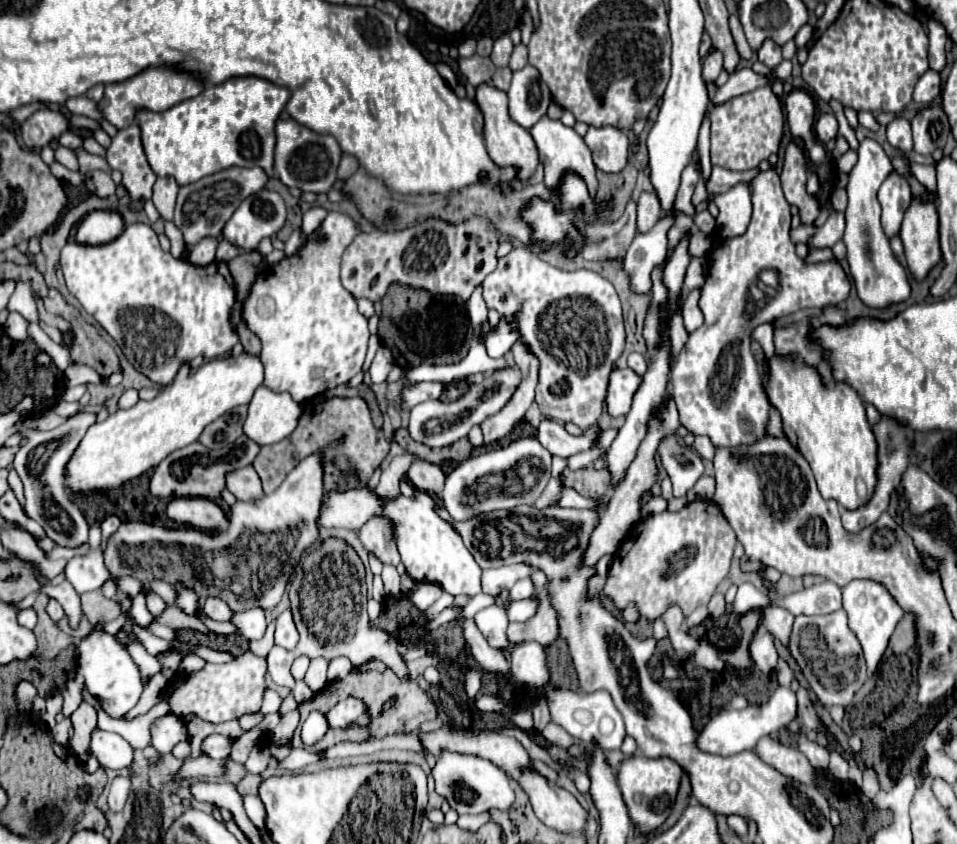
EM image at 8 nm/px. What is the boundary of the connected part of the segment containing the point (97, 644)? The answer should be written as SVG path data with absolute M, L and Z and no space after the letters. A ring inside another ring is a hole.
M97 624L91 634L81 640L81 644L77 646L77 654L77 672L85 678L87 690L111 718L121 720L131 708L135 708L143 692L137 664L131 660L129 652L119 644L119 640L113 634L105 632L103 624Z

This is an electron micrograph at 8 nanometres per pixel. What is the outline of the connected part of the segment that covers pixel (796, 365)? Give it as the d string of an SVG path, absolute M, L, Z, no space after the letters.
M773 354L767 360L767 372L769 372L769 380L765 386L765 394L771 400L771 406L775 406L781 414L783 434L809 462L821 496L833 498L849 510L863 506L871 498L873 488L875 488L875 480L877 480L875 478L877 442L875 442L875 436L871 432L871 424L867 422L861 396L845 382L823 384L823 378L815 370L815 366L807 366L803 360L799 360L797 354L789 354L789 356Z

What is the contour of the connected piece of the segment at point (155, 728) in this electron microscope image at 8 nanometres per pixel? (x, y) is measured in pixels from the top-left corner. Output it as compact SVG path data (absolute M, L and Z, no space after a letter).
M163 716L151 724L151 744L160 754L170 753L179 742L187 742L187 728L181 718Z

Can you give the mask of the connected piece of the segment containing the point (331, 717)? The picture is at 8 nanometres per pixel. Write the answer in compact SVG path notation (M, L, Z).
M347 698L343 702L339 702L337 706L333 706L327 712L327 724L329 728L351 728L355 724L359 726L369 726L371 724L371 714L367 710L365 702L359 702L359 698Z

